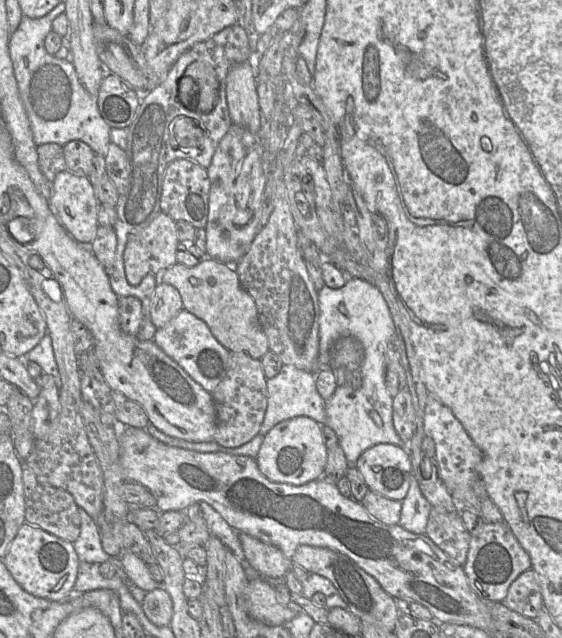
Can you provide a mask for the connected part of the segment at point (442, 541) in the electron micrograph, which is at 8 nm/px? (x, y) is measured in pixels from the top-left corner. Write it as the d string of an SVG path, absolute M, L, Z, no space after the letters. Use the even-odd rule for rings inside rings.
M432 507L426 534L455 562L461 566L465 564L471 535L462 521L460 510L449 512L443 507Z

